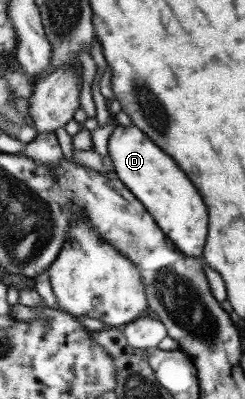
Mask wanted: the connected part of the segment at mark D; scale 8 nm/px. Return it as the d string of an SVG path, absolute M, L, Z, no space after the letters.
M132 124L128 127L114 125L108 137L107 151L114 169L113 176L141 202L167 239L183 255L201 258L207 235L207 209L195 187L173 163L173 159L155 147L155 143L151 143Z

